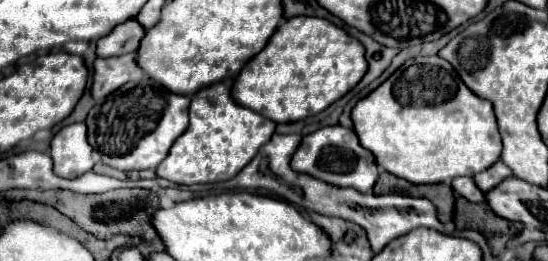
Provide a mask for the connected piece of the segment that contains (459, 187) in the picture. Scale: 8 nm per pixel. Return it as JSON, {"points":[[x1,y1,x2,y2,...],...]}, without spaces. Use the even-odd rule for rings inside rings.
{"points":[[471,177,453,179,453,181,451,181,451,187,453,187,455,193,459,193,461,197,465,197,467,201,473,201,473,203,485,201,485,193,479,191,479,187,475,187,475,183,473,183]]}

